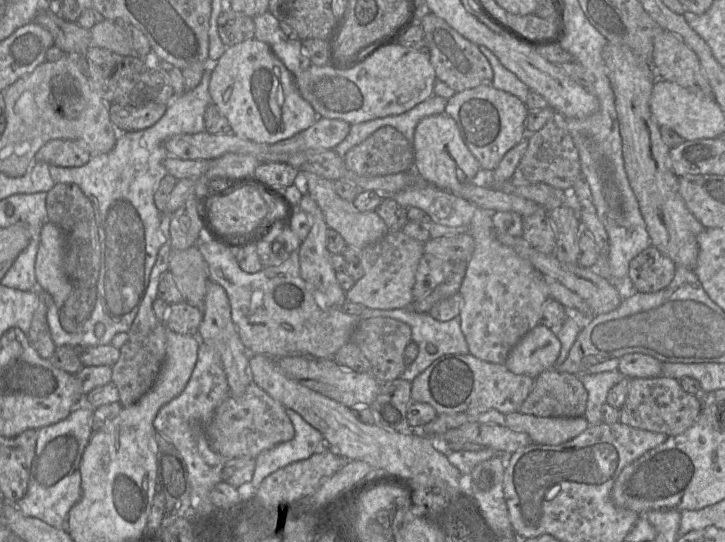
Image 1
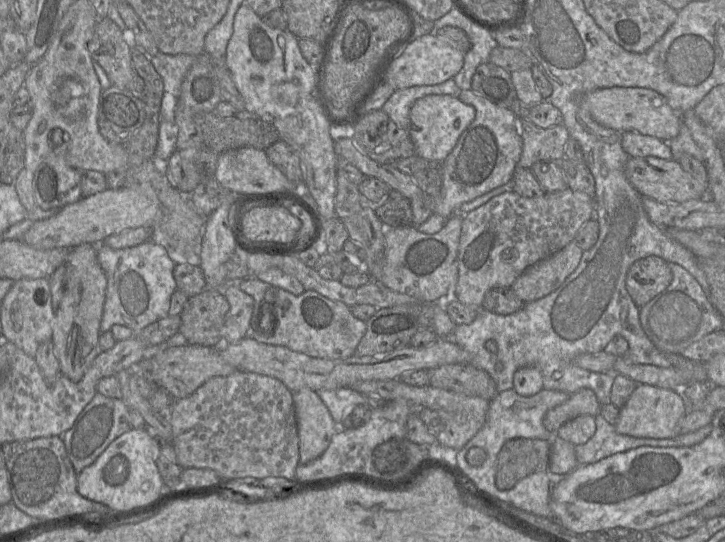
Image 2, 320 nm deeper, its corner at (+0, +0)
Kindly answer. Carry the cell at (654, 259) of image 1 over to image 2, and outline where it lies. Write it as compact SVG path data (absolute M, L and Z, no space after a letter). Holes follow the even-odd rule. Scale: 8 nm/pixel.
M652 255L636 261L630 267L626 288L633 302L641 308L663 293L672 279L669 263Z

